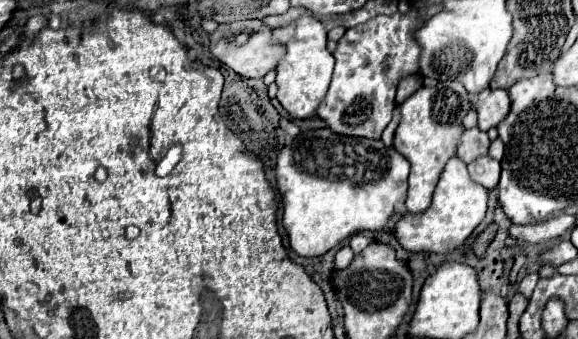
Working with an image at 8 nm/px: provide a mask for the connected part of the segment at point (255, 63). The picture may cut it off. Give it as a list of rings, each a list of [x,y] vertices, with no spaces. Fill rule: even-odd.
[[[258,19],[250,21],[232,21],[232,23],[222,23],[212,35],[210,35],[210,53],[234,69],[238,75],[244,77],[264,77],[270,69],[274,69],[280,59],[286,53],[284,45],[274,43],[274,31]]]

